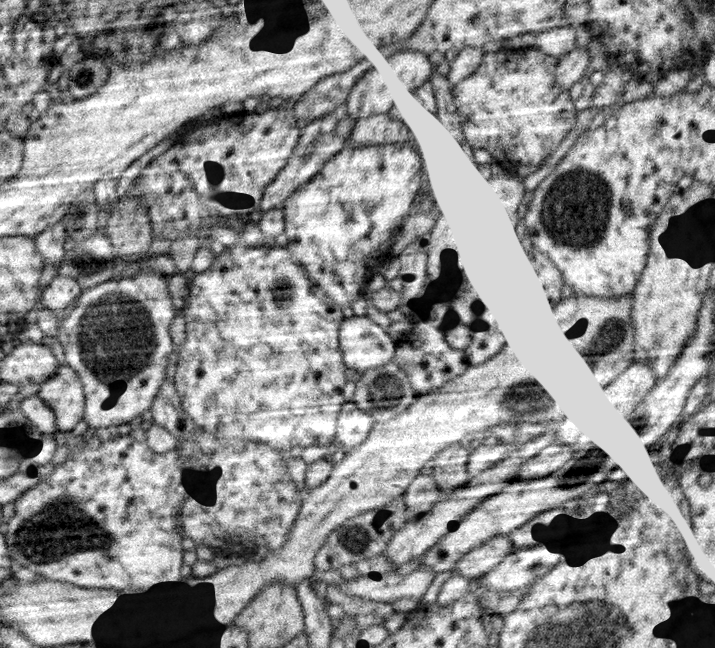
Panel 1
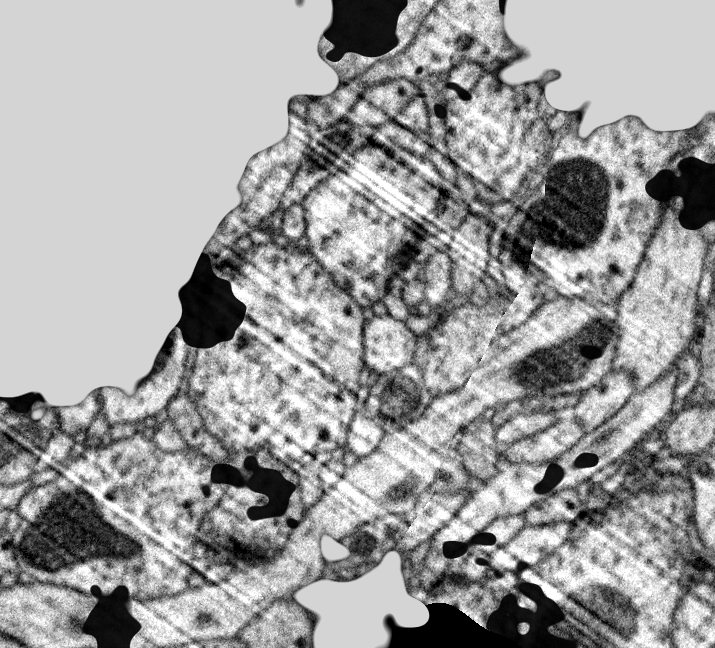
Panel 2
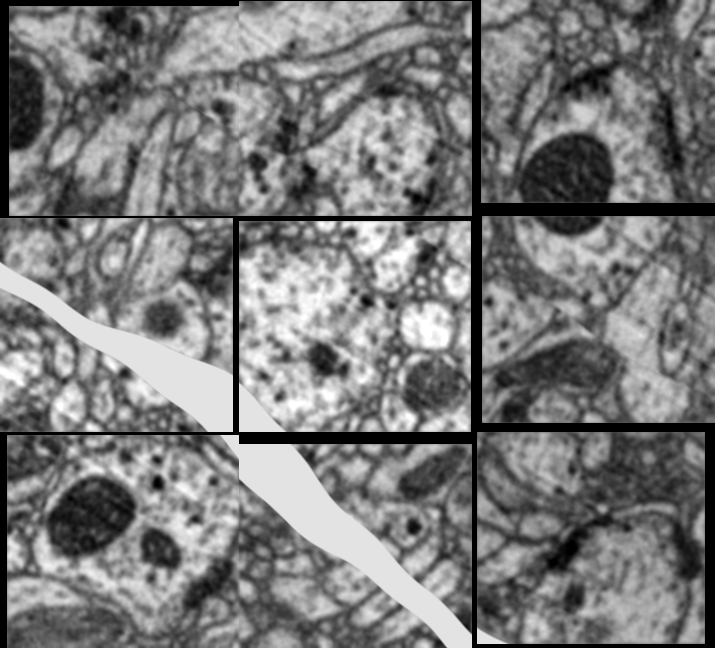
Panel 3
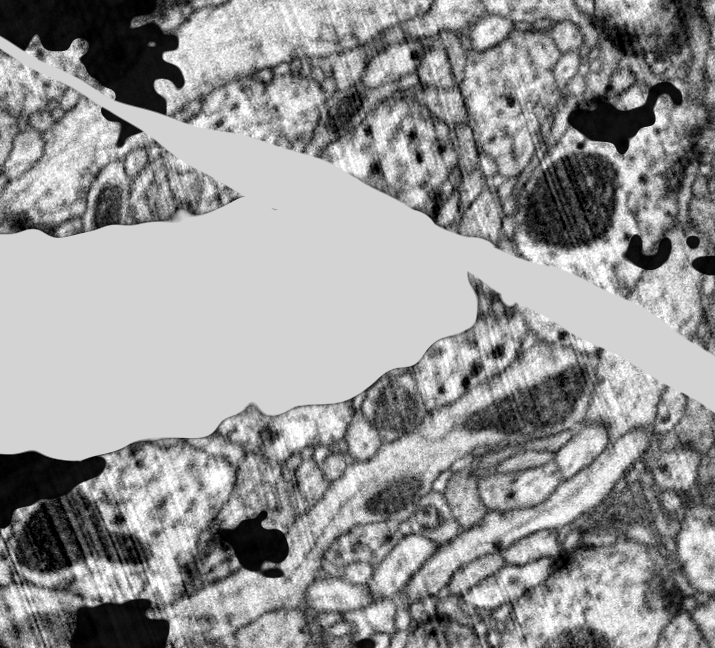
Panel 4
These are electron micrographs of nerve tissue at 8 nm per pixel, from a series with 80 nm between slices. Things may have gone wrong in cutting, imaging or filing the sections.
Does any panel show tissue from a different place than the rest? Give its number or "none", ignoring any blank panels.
none

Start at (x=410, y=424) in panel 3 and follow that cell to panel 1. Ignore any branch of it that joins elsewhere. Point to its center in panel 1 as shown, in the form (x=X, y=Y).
(x=353, y=427)

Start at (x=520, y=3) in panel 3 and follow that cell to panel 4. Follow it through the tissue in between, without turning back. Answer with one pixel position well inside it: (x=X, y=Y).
(x=492, y=30)

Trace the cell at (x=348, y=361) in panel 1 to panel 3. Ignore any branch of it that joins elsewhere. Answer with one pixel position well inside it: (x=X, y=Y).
(x=426, y=325)

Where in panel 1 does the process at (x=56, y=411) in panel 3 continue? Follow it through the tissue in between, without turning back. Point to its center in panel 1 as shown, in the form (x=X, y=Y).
(x=64, y=393)

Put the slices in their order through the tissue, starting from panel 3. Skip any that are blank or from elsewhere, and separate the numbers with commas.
3, 4, 2, 1

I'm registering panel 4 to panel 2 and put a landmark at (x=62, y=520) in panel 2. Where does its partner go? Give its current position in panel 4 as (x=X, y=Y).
(x=56, y=527)

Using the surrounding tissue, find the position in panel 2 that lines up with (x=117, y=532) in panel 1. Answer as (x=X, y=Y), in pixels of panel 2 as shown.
(x=125, y=539)

